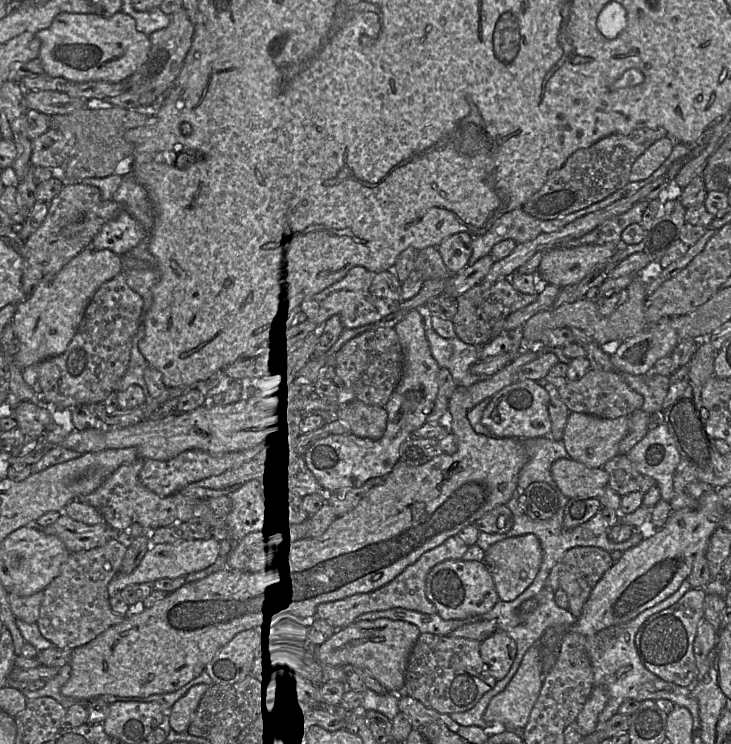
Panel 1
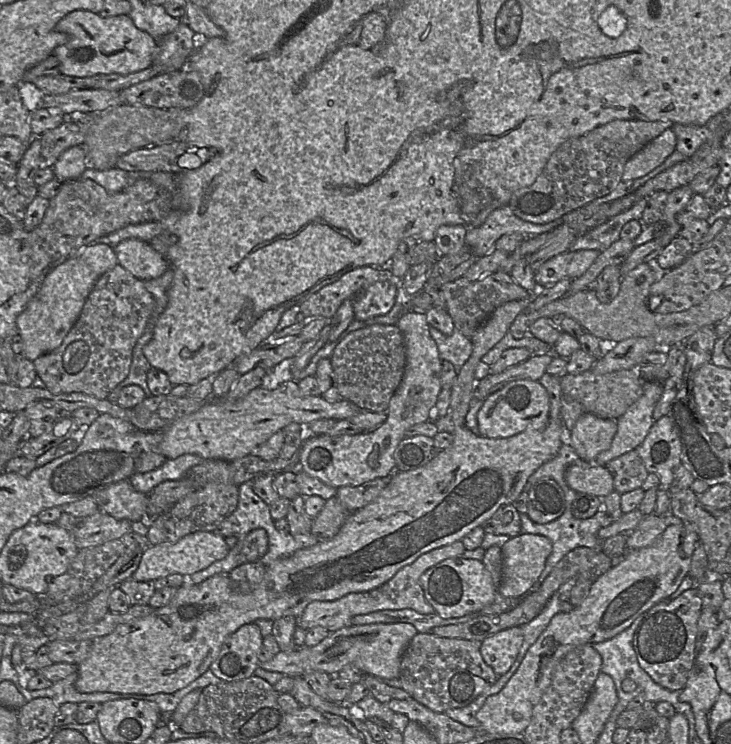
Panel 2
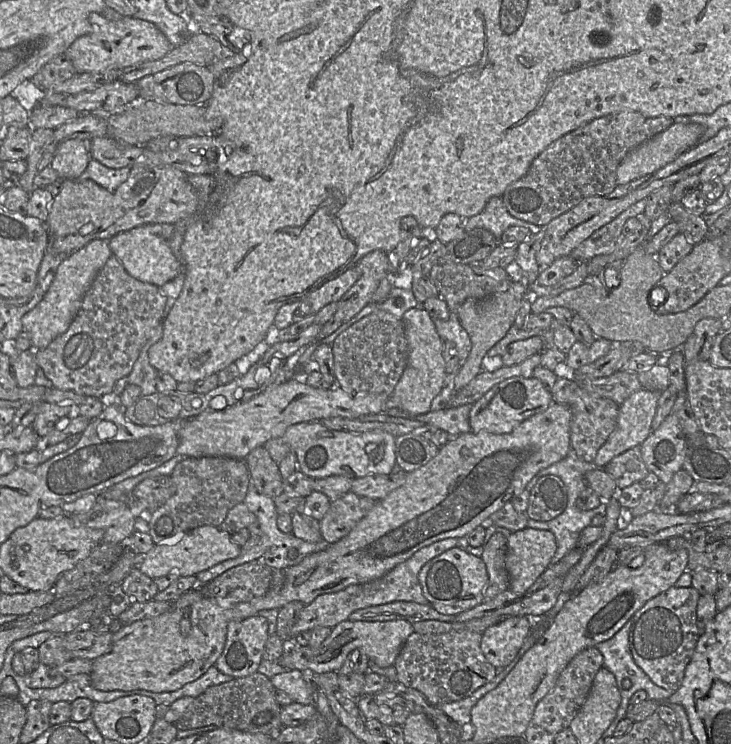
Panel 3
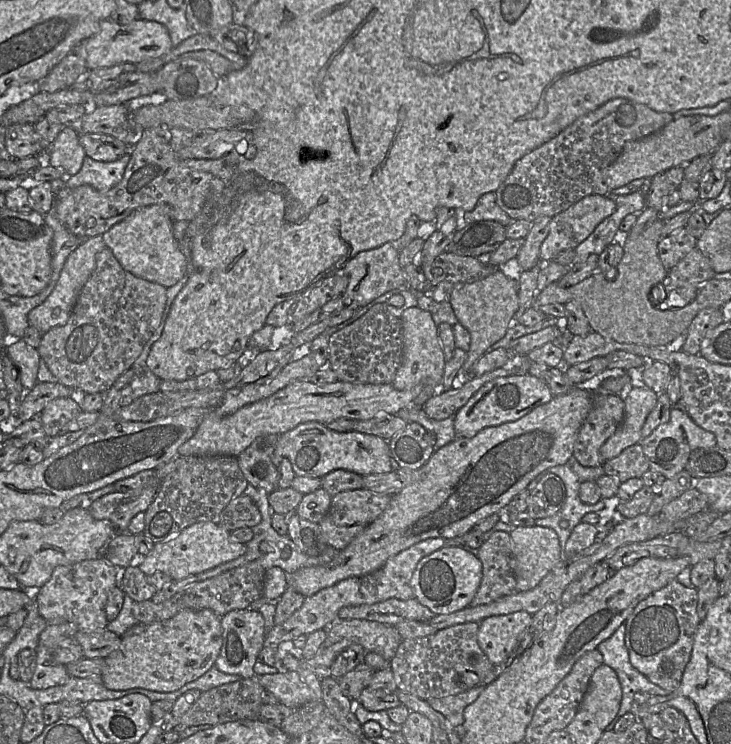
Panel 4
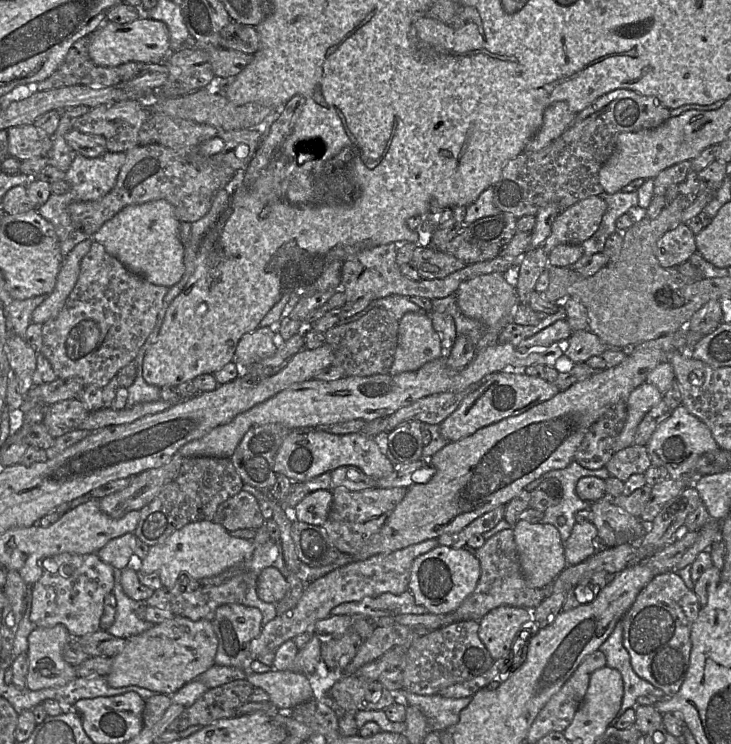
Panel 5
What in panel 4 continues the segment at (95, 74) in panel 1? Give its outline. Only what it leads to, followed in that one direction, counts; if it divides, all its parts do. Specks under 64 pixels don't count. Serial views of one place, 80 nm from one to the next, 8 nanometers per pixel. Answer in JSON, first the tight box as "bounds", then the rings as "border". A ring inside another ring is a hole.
{"bounds":[74,18,172,68],"border":[[[137,18],[128,24],[118,24],[110,19],[100,22],[98,33],[80,42],[74,49],[85,60],[87,68],[106,68],[116,64],[134,63],[158,58],[172,49],[167,28],[156,21]]]}

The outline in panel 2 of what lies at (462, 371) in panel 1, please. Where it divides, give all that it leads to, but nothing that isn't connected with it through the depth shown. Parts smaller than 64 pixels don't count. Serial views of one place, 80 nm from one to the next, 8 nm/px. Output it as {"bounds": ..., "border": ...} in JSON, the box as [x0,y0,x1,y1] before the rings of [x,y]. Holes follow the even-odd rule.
{"bounds":[429,326,473,373],"border":[[[430,326],[429,331],[437,344],[441,360],[451,362],[458,373],[473,351],[471,340],[456,328],[449,336],[432,326]]]}

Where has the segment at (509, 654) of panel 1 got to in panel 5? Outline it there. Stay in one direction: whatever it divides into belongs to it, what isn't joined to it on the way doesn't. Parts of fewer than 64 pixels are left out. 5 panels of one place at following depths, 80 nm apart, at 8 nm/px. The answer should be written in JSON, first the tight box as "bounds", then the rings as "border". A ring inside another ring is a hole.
{"bounds":[478,605,532,660],"border":[[[503,605],[479,620],[478,636],[493,660],[498,660],[513,651],[514,639],[531,621],[532,610]]]}

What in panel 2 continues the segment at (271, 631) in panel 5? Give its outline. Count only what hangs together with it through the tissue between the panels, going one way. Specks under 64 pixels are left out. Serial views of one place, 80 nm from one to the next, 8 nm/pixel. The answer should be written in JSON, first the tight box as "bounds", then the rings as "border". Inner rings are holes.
{"bounds":[298,540,466,633],"border":[[[462,540],[435,548],[419,556],[414,562],[401,568],[391,579],[381,586],[366,592],[354,592],[333,601],[313,601],[298,617],[298,626],[306,630],[315,626],[326,628],[330,633],[352,625],[353,617],[380,610],[412,609],[422,614],[435,612],[432,605],[425,599],[420,583],[421,575],[429,568],[443,560],[462,556],[466,550]]]}

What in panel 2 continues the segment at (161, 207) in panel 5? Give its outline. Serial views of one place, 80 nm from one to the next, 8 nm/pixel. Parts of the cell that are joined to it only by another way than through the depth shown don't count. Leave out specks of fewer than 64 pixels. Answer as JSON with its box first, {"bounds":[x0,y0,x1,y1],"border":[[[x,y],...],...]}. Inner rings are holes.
{"bounds":[113,240,170,281],"border":[[[124,240],[113,250],[118,264],[142,281],[159,278],[170,268],[166,257],[142,240]]]}

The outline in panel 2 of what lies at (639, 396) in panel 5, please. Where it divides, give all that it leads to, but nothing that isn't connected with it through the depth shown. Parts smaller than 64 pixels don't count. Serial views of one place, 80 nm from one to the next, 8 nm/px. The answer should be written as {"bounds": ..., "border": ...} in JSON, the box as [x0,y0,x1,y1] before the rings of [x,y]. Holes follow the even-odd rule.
{"bounds":[595,395,655,466],"border":[[[642,395],[620,416],[617,432],[608,450],[601,452],[595,463],[605,466],[610,460],[636,449],[646,438],[653,426],[655,403]]]}

